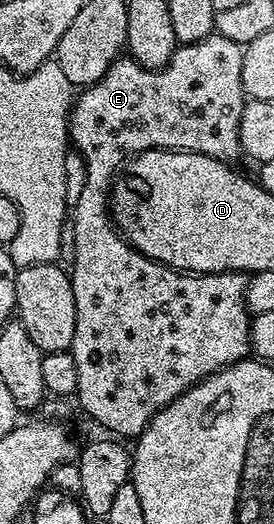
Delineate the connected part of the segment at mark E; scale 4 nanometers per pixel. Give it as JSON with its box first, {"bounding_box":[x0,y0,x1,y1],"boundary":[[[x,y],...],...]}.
{"bounding_box":[68,34,251,438],"boundary":[[[212,34],[200,42],[183,44],[175,48],[172,58],[162,68],[145,68],[137,64],[132,58],[119,58],[113,66],[92,85],[83,87],[77,93],[70,110],[68,121],[68,140],[73,151],[82,156],[84,166],[87,168],[87,181],[84,190],[77,199],[76,206],[68,216],[68,232],[74,235],[74,268],[69,269],[72,282],[72,294],[76,298],[76,334],[74,335],[74,347],[72,349],[76,358],[76,382],[78,390],[76,401],[99,424],[107,428],[107,433],[118,438],[130,436],[136,438],[148,426],[148,422],[166,404],[170,404],[177,396],[186,392],[194,384],[198,384],[205,376],[211,376],[221,368],[236,363],[237,360],[247,359],[250,352],[250,321],[251,313],[246,306],[246,282],[247,277],[240,272],[203,272],[191,274],[180,272],[177,268],[169,268],[167,264],[158,264],[152,258],[140,254],[128,241],[122,239],[121,232],[114,226],[108,211],[110,207],[110,185],[114,183],[115,176],[127,163],[128,158],[140,152],[147,152],[153,148],[175,148],[177,152],[199,152],[208,154],[217,160],[234,162],[237,156],[243,155],[240,142],[240,114],[244,103],[242,90],[242,53],[243,45],[232,42],[223,36]]]}

